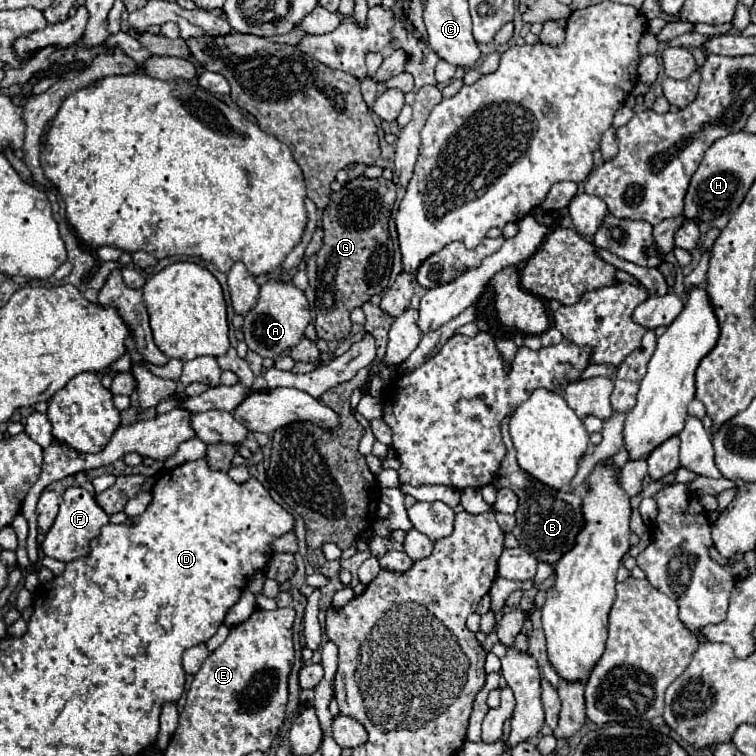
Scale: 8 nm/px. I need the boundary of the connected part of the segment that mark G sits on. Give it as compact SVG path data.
M355 178L347 182L339 192L331 194L331 204L323 210L323 246L317 252L317 302L315 302L315 330L321 340L343 340L351 330L349 312L355 306L367 302L373 294L381 294L387 288L391 274L393 250L387 248L389 242L389 216L395 202L395 184L385 178Z

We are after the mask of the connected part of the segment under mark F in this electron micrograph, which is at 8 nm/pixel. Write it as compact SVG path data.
M67 488L63 494L63 502L59 506L59 514L57 514L51 530L47 532L41 548L43 548L45 556L49 556L49 558L55 558L59 562L71 562L71 560L87 554L89 540L95 538L99 534L101 526L105 526L107 522L109 522L109 516L97 506L93 494L89 494L83 488Z

